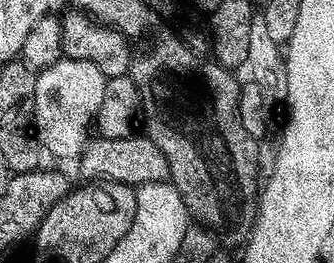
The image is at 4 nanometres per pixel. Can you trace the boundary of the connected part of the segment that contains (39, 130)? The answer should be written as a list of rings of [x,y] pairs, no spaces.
[[[62,56],[60,61],[36,74],[32,128],[42,150],[61,161],[80,158],[91,140],[91,126],[97,120],[99,103],[103,103],[106,78],[99,67],[86,61]]]

